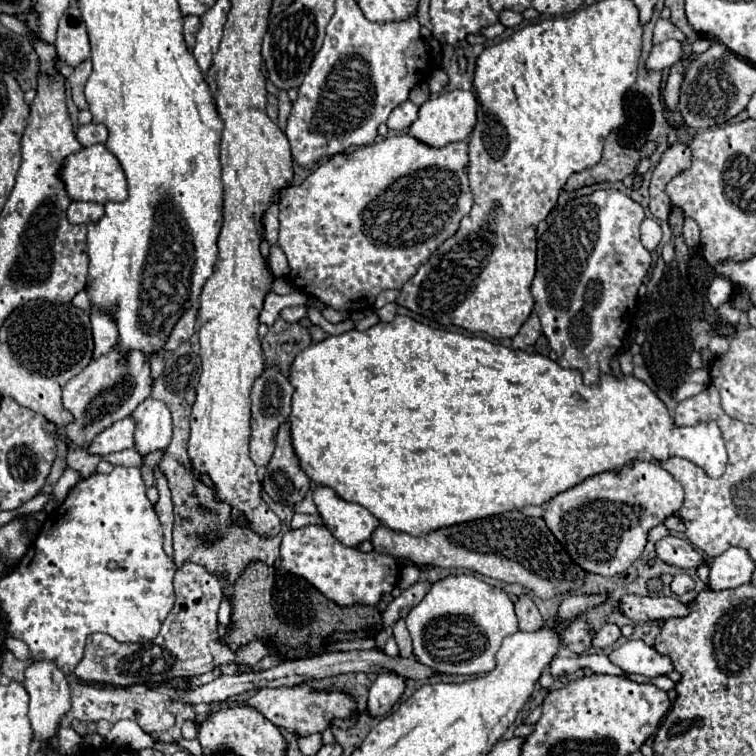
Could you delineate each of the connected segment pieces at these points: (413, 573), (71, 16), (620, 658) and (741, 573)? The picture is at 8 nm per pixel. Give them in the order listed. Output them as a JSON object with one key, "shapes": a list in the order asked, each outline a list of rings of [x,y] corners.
{"shapes":[[[[409,564],[409,566],[405,566],[403,570],[401,570],[401,580],[399,580],[399,588],[409,588],[411,584],[415,584],[419,580],[419,568],[417,566],[413,566],[413,564]]],[[[69,6],[65,14],[61,16],[59,26],[57,26],[55,48],[57,48],[59,60],[73,68],[91,58],[85,22],[77,6]]],[[[627,640],[623,646],[609,652],[609,660],[623,668],[625,672],[635,672],[643,676],[661,676],[673,670],[669,658],[661,656],[655,648],[647,646],[641,640]]],[[[729,548],[711,560],[709,588],[727,590],[737,588],[741,584],[749,584],[753,570],[755,564],[751,564],[751,556],[747,556],[743,548]]]]}

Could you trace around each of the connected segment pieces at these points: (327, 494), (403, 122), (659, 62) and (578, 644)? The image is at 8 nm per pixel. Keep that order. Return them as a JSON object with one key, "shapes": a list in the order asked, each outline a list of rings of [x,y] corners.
{"shapes":[[[[315,486],[313,500],[327,530],[349,548],[357,548],[361,542],[371,540],[373,530],[381,524],[367,508],[341,500],[331,488]]],[[[403,102],[403,104],[399,104],[391,114],[389,114],[389,118],[387,118],[387,126],[391,128],[391,130],[407,130],[415,120],[417,120],[417,106],[413,104],[413,102]]],[[[665,40],[663,44],[653,46],[649,58],[645,60],[647,70],[665,70],[681,56],[681,44],[677,40]]],[[[573,620],[573,622],[565,628],[565,632],[563,632],[561,638],[563,638],[565,646],[567,646],[571,652],[583,654],[585,650],[591,648],[593,634],[595,634],[595,630],[593,630],[591,624],[587,624],[587,622],[583,622],[583,620]]]]}

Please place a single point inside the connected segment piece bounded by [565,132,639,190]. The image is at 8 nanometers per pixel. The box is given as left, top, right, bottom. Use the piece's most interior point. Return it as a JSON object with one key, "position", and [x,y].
{"position":[617,161]}

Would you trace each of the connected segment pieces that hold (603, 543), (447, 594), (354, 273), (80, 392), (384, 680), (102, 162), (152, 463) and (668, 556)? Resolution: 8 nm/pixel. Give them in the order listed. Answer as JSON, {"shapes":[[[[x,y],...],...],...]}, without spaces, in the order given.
{"shapes":[[[[631,460],[615,472],[595,474],[557,494],[543,506],[543,518],[585,572],[615,576],[643,554],[647,532],[679,510],[681,504],[683,488],[665,468],[657,462]]],[[[471,574],[447,576],[433,584],[425,598],[407,614],[413,654],[441,674],[485,674],[495,668],[495,652],[505,636],[517,632],[511,596]]],[[[409,134],[387,136],[383,140],[377,140],[375,144],[361,146],[351,154],[335,154],[327,162],[321,162],[299,186],[287,186],[281,190],[281,198],[279,198],[279,224],[281,226],[279,226],[277,246],[285,252],[289,268],[291,268],[287,280],[291,280],[295,284],[295,288],[299,292],[307,294],[309,298],[317,298],[325,306],[331,306],[341,312],[357,312],[357,310],[373,308],[373,302],[379,296],[379,292],[383,292],[387,288],[401,288],[409,278],[415,276],[417,268],[421,264],[425,264],[429,260],[429,256],[447,238],[455,236],[461,218],[467,216],[473,206],[473,196],[469,190],[469,180],[467,180],[467,162],[469,162],[467,160],[467,142],[453,142],[453,144],[447,144],[445,148],[431,148],[431,146],[411,138]]],[[[109,352],[99,360],[93,360],[81,374],[71,378],[63,388],[63,408],[73,414],[73,422],[65,426],[65,436],[73,446],[89,448],[91,442],[111,424],[133,414],[137,404],[141,404],[151,394],[149,364],[141,352],[131,352],[127,364],[117,364],[119,352]]],[[[385,672],[379,674],[373,686],[369,688],[369,700],[367,700],[367,712],[369,716],[385,716],[393,704],[399,700],[399,696],[405,690],[405,678]]],[[[93,144],[93,146],[81,148],[79,152],[67,156],[59,170],[59,178],[63,180],[67,196],[71,200],[105,204],[111,200],[123,202],[127,198],[127,180],[123,176],[123,168],[115,160],[115,156],[111,156],[111,152],[107,152],[107,148],[103,144]]],[[[153,452],[151,456],[145,456],[143,458],[145,460],[145,466],[141,468],[141,472],[143,472],[143,480],[145,480],[145,486],[147,488],[151,488],[151,472],[161,462],[161,458],[163,458],[163,452]]],[[[669,534],[657,540],[655,552],[665,564],[671,564],[677,568],[697,568],[705,560],[705,556],[697,552],[689,540],[679,538],[675,534]]]]}

